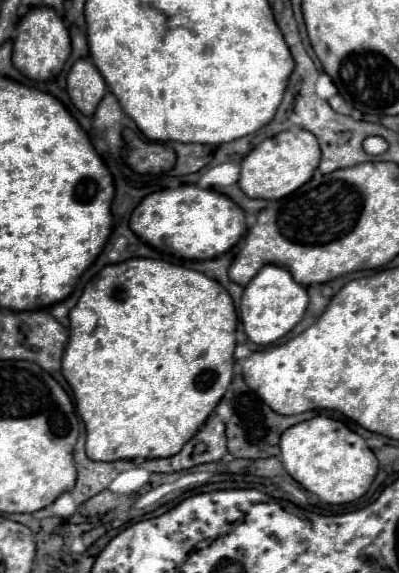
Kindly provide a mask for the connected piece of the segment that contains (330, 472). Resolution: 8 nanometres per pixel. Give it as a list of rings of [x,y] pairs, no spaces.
[[[312,417],[286,429],[280,437],[280,457],[294,481],[330,505],[350,503],[362,497],[370,489],[378,471],[378,459],[366,441],[342,421],[330,417]]]

